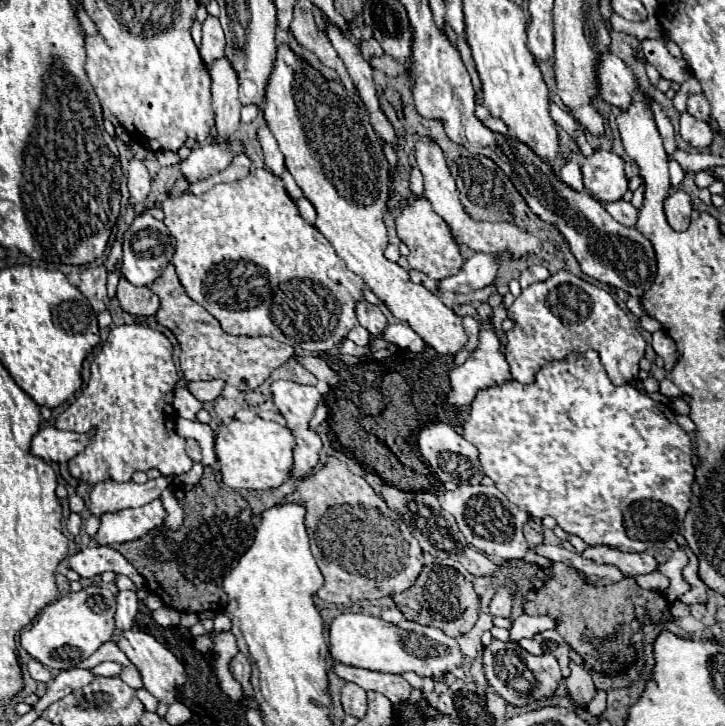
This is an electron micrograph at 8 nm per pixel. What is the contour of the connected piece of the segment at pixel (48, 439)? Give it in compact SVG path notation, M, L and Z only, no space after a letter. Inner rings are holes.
M47 426L33 436L31 454L51 464L69 462L73 456L85 450L93 434L95 434L95 428L89 430L87 434L79 434L79 432L67 432L67 430L57 430L55 426Z

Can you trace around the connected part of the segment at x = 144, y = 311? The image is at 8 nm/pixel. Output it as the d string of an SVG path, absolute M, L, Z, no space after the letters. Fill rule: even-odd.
M121 276L117 286L117 300L119 306L137 316L155 316L159 310L159 298L147 286L133 286Z

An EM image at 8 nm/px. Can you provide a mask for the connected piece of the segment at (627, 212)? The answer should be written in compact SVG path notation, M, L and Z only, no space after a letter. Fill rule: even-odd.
M617 200L611 204L603 204L603 208L623 226L635 226L637 218L639 218L639 210L633 208L633 204L625 202L625 200Z

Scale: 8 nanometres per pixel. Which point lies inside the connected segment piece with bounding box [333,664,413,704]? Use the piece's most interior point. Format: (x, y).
(396, 688)

